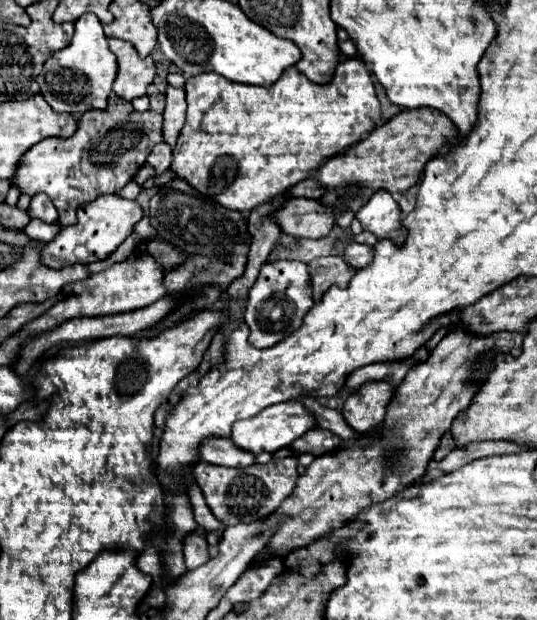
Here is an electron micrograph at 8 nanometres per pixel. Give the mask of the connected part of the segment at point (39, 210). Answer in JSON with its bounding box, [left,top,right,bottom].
[29,192,57,224]

